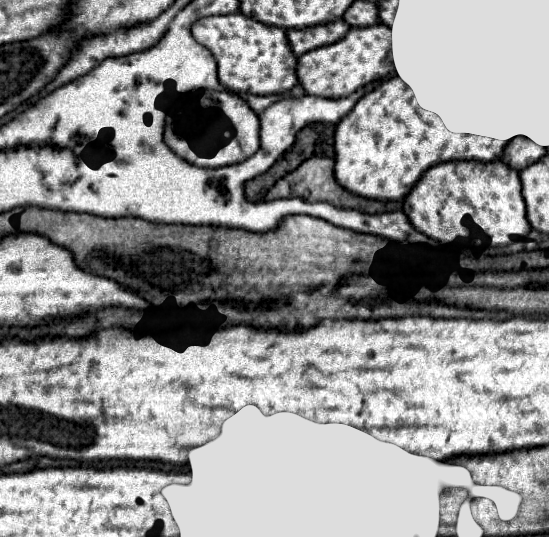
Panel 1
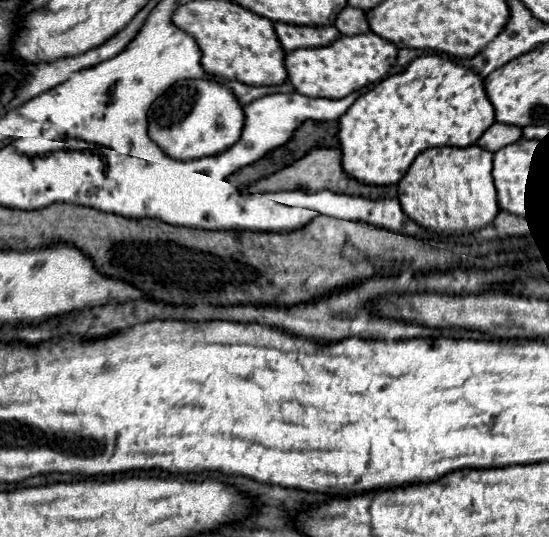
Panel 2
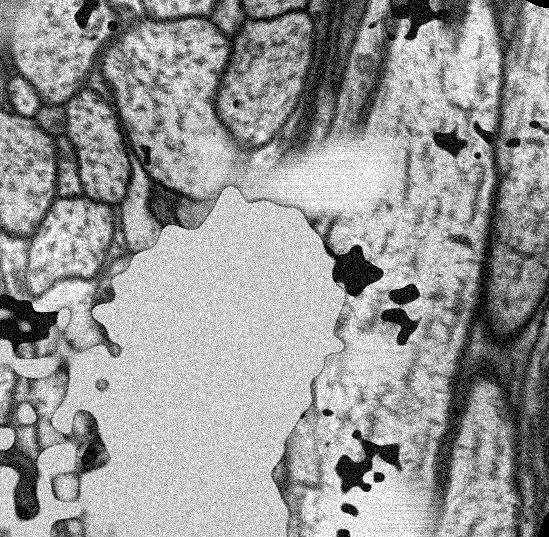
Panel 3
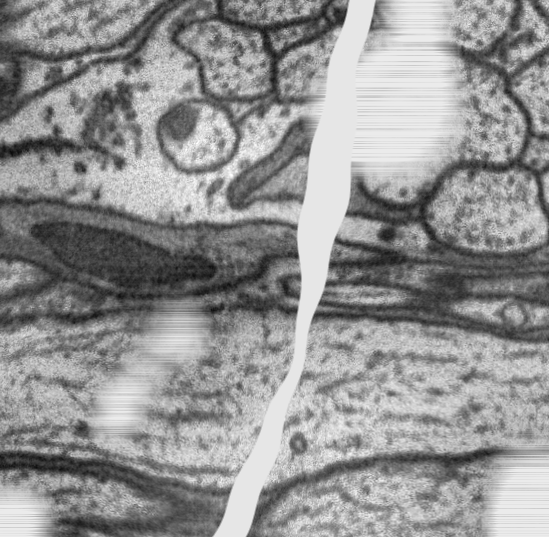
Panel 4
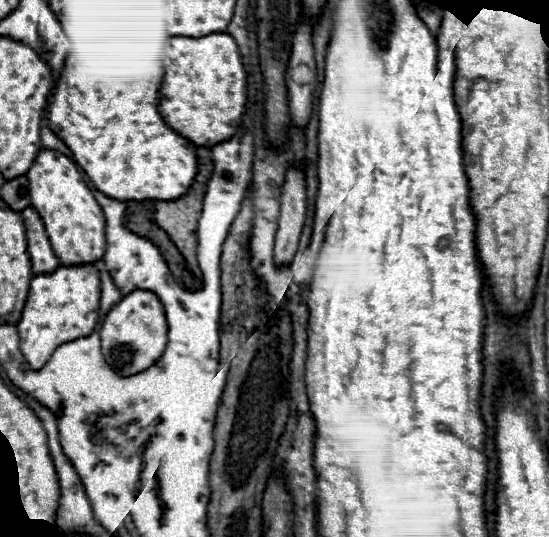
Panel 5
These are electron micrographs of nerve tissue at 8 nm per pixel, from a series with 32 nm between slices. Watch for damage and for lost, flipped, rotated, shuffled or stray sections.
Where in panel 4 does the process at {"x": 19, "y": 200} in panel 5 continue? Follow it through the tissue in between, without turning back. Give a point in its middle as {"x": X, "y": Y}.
{"x": 341, "y": 9}

